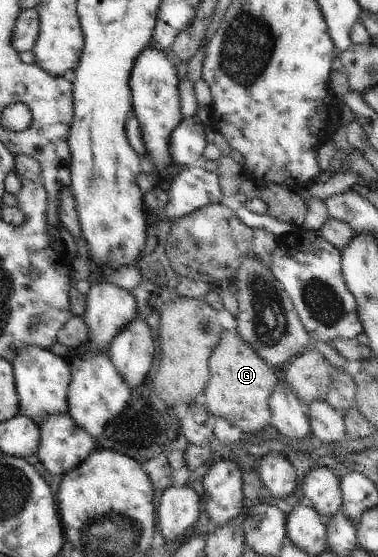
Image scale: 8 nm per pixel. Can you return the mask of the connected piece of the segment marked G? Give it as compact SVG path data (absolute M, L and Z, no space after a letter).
M223 329L221 339L209 359L209 381L204 389L207 409L215 417L223 417L232 425L242 428L252 440L251 434L262 431L271 421L269 397L279 383L281 373L269 367L245 341L241 341L237 329Z

